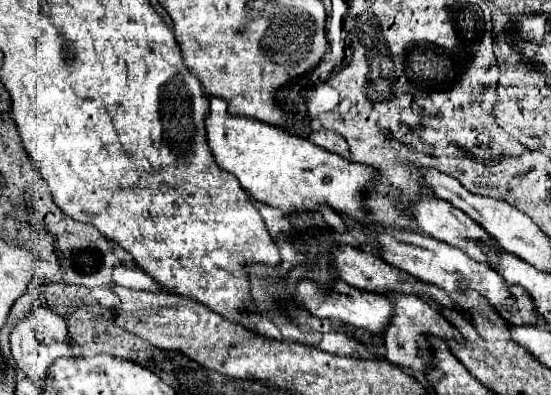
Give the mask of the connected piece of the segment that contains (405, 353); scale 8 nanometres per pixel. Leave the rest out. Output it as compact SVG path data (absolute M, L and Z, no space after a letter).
M386 293L384 297L394 305L394 321L390 321L390 329L386 331L386 337L384 337L386 359L390 363L394 363L398 367L406 367L406 369L424 371L428 367L428 363L430 363L430 347L428 347L424 335L436 335L440 339L458 339L458 341L462 341L462 337L458 335L458 329L454 329L442 315L438 315L438 311L434 307L424 303L420 297L414 297L412 293Z

